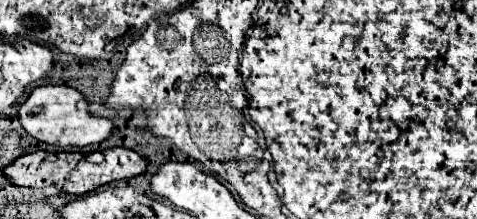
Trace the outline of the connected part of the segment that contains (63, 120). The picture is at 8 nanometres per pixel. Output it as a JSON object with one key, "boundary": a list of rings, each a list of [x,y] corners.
{"boundary":[[[43,85],[33,89],[29,99],[19,109],[19,119],[31,137],[53,145],[85,147],[109,139],[115,131],[115,123],[107,117],[93,115],[89,111],[87,97],[69,85]]]}

